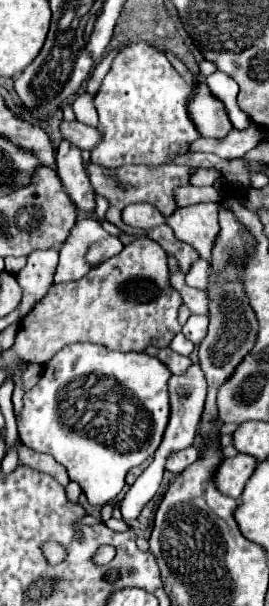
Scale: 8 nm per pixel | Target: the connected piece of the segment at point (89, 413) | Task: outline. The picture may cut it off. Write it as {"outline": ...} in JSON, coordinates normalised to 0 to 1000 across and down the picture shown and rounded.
{"outline":[[[349,566],[245,569],[164,602],[156,625],[89,649],[82,691],[67,715],[97,738],[193,751],[253,774],[268,794],[297,797],[342,833],[394,833],[461,807],[468,781],[528,767],[587,741],[632,691],[625,625],[632,609],[543,583],[446,583]]]}

